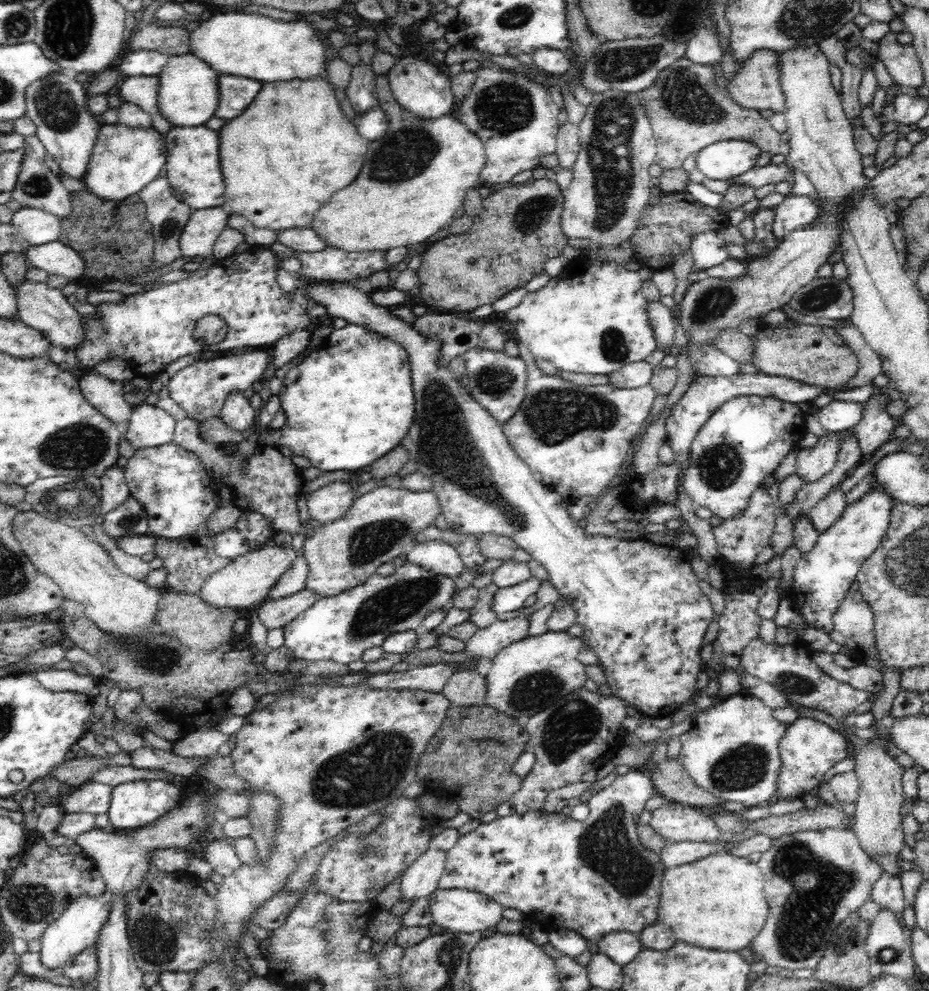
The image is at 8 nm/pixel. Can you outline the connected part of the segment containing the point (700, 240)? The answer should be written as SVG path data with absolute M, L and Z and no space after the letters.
M707 230L698 234L691 244L693 254L693 268L706 270L713 266L718 266L728 260L726 242L720 230Z

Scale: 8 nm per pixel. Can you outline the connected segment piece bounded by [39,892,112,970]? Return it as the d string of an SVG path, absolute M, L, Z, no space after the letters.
M83 893L82 896L72 897L62 915L47 926L42 934L40 950L40 961L42 966L48 970L62 969L72 957L76 957L84 949L95 945L96 940L110 916L111 900L106 899L106 894L99 893L93 896L93 893Z

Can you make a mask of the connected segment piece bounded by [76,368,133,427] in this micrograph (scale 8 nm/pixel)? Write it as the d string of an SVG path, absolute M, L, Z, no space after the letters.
M92 368L76 373L84 398L114 424L127 427L133 413L132 405L124 398L124 385L116 380L108 380L94 372Z

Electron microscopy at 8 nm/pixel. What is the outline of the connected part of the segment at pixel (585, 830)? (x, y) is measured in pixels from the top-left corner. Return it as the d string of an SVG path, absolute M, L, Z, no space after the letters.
M643 769L630 770L624 775L617 775L612 784L592 794L591 798L586 802L589 808L589 816L583 821L576 821L570 815L564 815L561 812L550 813L544 810L537 810L528 811L524 814L498 817L489 823L482 822L471 832L460 835L457 838L456 844L450 850L446 851L446 862L442 876L438 882L438 888L456 888L479 892L499 902L505 909L516 908L516 910L524 913L526 918L530 918L546 932L550 933L556 929L566 928L582 935L588 943L594 943L596 945L600 943L603 937L606 937L612 932L640 934L648 926L657 922L661 899L662 874L665 870L664 863L658 857L658 853L646 848L640 842L640 837L638 837L638 831L636 830L639 824L638 818L644 812L644 805L655 792L653 780L647 772L643 771Z

